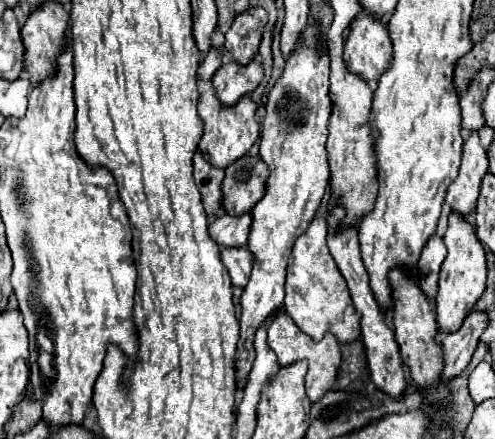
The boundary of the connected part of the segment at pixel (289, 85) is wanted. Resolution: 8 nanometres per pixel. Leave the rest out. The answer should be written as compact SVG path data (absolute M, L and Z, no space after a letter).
M310 23L304 31L302 45L286 61L282 77L274 83L268 93L266 113L260 131L260 157L268 165L270 175L266 179L266 193L250 211L252 227L248 237L248 249L254 255L252 275L248 285L240 295L240 341L236 353L236 387L242 393L246 385L246 373L250 373L254 361L254 335L258 327L282 307L284 303L284 283L286 267L294 247L294 241L306 231L314 219L322 197L328 187L328 119L332 113L330 101L330 59L328 51L324 55L316 53L316 27Z

